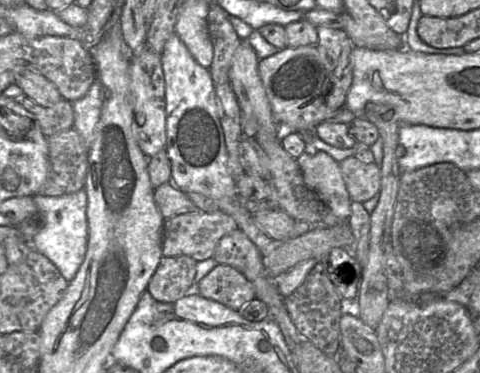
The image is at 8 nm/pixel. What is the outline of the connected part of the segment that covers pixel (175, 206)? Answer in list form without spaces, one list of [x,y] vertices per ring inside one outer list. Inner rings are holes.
[[[172,182],[158,186],[154,190],[154,200],[165,220],[198,210],[187,194]]]

